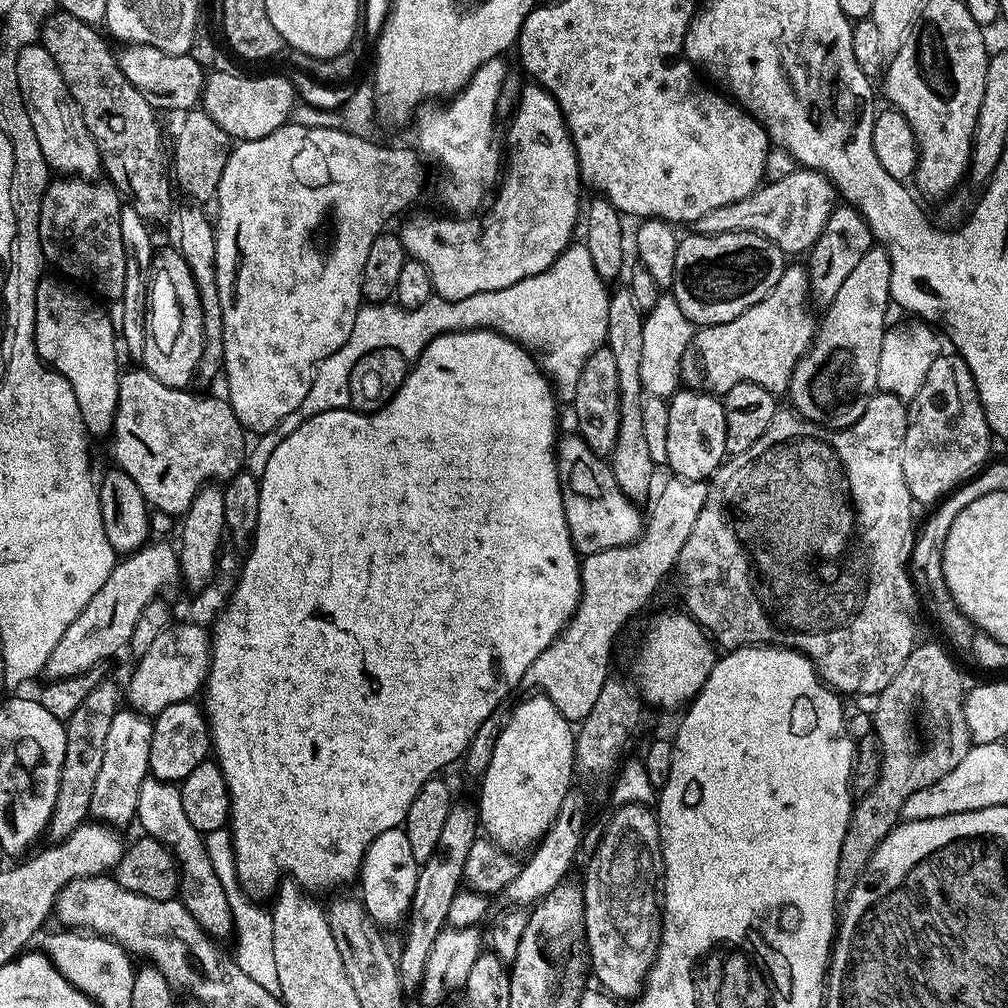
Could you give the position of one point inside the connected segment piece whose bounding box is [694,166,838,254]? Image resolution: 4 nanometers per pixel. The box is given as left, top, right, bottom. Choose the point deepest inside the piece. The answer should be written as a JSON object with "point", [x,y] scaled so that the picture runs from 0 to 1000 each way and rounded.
{"point":[785,211]}

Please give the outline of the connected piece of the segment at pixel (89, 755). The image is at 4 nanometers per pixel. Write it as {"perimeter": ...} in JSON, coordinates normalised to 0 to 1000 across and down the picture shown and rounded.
{"perimeter":[[[103,673],[97,681],[93,681],[93,685],[89,685],[89,688],[85,688],[85,692],[81,692],[81,700],[77,700],[77,704],[73,704],[73,708],[69,708],[65,715],[65,748],[62,752],[58,792],[54,792],[54,804],[46,820],[49,834],[63,833],[88,813],[93,775],[97,773],[97,763],[101,760],[101,748],[105,741],[105,724],[109,724],[120,698],[120,680],[118,683],[113,676]]]}

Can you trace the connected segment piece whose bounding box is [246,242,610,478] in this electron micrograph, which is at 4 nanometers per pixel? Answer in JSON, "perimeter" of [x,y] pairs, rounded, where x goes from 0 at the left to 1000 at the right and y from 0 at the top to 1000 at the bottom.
{"perimeter":[[[568,240],[545,266],[538,268],[538,272],[518,276],[518,280],[510,280],[510,284],[502,284],[498,288],[466,292],[466,296],[449,298],[446,304],[437,304],[440,306],[398,306],[392,300],[362,301],[351,315],[347,335],[343,335],[343,339],[339,339],[339,343],[335,343],[335,347],[331,347],[331,351],[327,351],[327,355],[313,365],[308,388],[304,390],[304,395],[300,395],[300,403],[292,411],[284,411],[272,427],[253,434],[254,441],[251,444],[249,441],[244,448],[245,467],[255,474],[261,470],[264,458],[268,458],[268,450],[272,450],[272,442],[278,441],[284,431],[292,431],[292,427],[296,427],[296,423],[312,411],[346,404],[349,399],[347,367],[351,367],[360,353],[376,345],[390,345],[398,349],[402,357],[412,359],[429,334],[438,333],[439,329],[486,325],[504,333],[528,350],[536,368],[547,376],[553,394],[566,399],[577,363],[581,363],[581,355],[601,341],[605,290],[599,286],[602,286],[601,280],[593,268],[589,268],[582,241]]]}

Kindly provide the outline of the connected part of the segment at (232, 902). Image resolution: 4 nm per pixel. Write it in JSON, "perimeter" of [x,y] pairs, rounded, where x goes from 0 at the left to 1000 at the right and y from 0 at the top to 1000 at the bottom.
{"perimeter":[[[223,819],[203,826],[201,830],[209,858],[221,879],[225,897],[228,899],[231,918],[230,929],[232,934],[234,933],[234,944],[232,943],[234,957],[247,967],[256,978],[261,979],[268,986],[277,988],[279,978],[277,977],[276,962],[273,960],[270,909],[263,900],[261,902],[255,898],[257,896],[247,889],[235,871],[229,822]]]}

